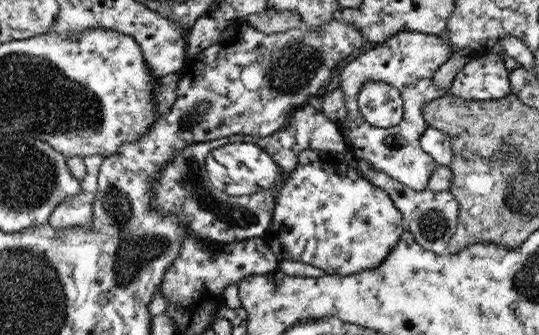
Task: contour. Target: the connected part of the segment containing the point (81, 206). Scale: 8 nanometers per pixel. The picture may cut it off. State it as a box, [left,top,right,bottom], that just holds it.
[48,155,104,229]

